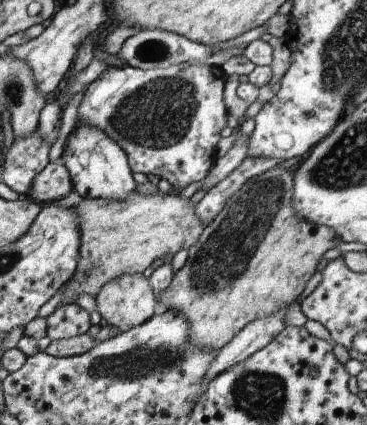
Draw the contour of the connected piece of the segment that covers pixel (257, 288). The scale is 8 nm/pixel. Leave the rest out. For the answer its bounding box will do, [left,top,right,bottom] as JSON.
[159,167,341,350]

